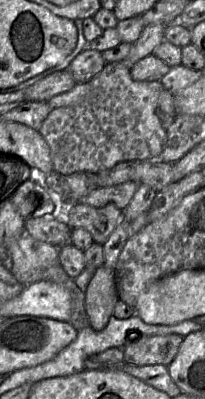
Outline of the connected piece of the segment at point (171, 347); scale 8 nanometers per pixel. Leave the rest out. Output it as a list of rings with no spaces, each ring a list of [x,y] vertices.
[[[178,334],[141,336],[124,348],[124,362],[136,365],[168,366],[178,353],[184,337]]]

